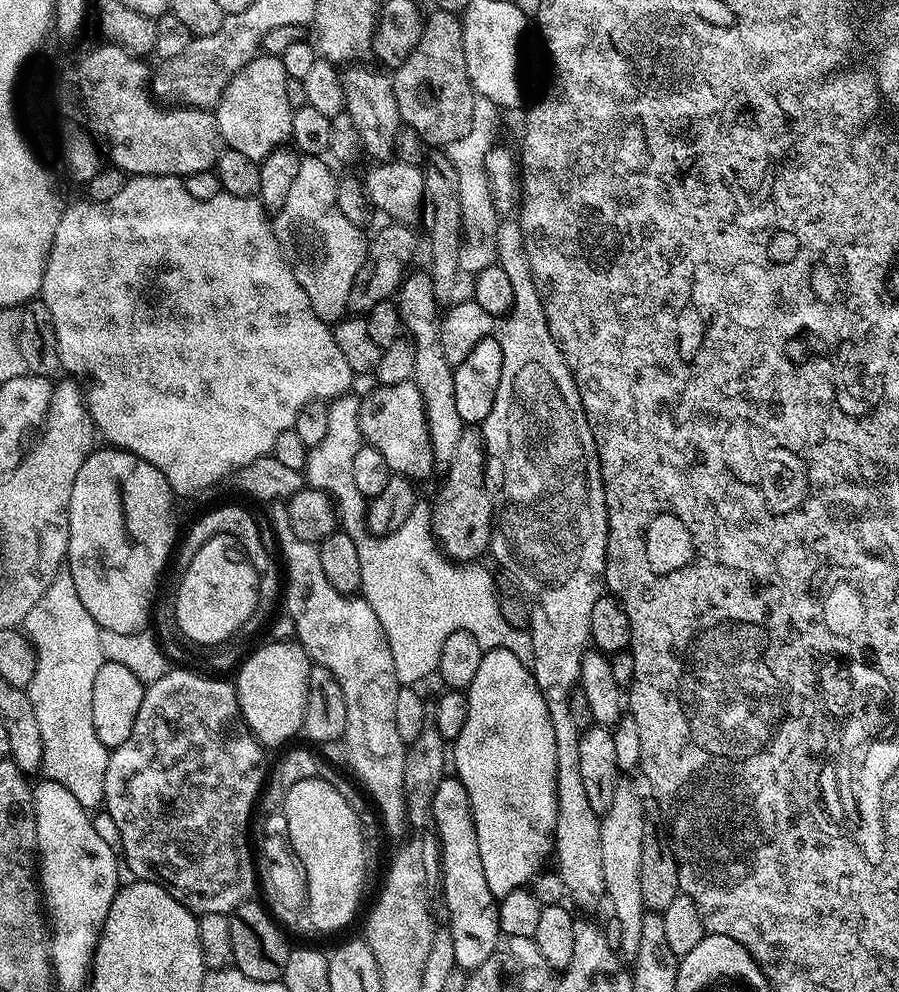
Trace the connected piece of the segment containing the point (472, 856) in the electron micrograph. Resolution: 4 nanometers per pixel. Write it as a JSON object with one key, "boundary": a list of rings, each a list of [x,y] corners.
{"boundary":[[[445,775],[442,782],[438,782],[438,791],[434,793],[434,806],[432,807],[434,814],[434,822],[436,823],[436,839],[440,845],[440,874],[442,877],[442,892],[444,888],[444,904],[448,907],[448,920],[446,920],[446,927],[450,930],[450,934],[454,938],[454,958],[456,965],[459,968],[471,970],[482,966],[482,962],[486,962],[486,958],[497,955],[496,943],[501,943],[502,933],[499,924],[499,910],[498,897],[490,890],[490,886],[486,886],[486,874],[482,870],[482,854],[478,854],[478,834],[474,830],[474,818],[470,810],[470,798],[466,794],[466,786],[462,786],[462,782],[456,779],[455,775]]]}

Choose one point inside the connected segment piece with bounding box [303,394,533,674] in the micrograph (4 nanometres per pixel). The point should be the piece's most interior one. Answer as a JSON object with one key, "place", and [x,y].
{"place":[417,591]}

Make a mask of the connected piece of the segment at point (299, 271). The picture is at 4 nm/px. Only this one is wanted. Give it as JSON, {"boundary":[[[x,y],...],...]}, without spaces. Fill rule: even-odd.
{"boundary":[[[304,156],[298,166],[298,174],[286,193],[286,202],[275,209],[272,229],[280,243],[280,249],[292,267],[294,278],[298,278],[298,286],[306,290],[306,298],[310,298],[310,306],[314,306],[314,314],[322,318],[330,326],[345,319],[350,302],[350,286],[354,286],[354,278],[358,278],[358,270],[362,270],[362,262],[368,253],[368,240],[364,228],[354,226],[349,222],[342,210],[338,210],[336,197],[337,173],[332,173],[333,165],[327,159],[319,156]]]}

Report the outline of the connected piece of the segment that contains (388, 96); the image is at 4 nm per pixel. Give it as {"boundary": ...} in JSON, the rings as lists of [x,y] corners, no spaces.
{"boundary":[[[348,66],[343,69],[344,111],[354,118],[354,126],[362,138],[362,146],[367,155],[372,155],[376,162],[391,161],[396,148],[396,139],[400,136],[402,121],[398,110],[398,98],[394,98],[392,76],[383,71],[375,72],[368,66]]]}

